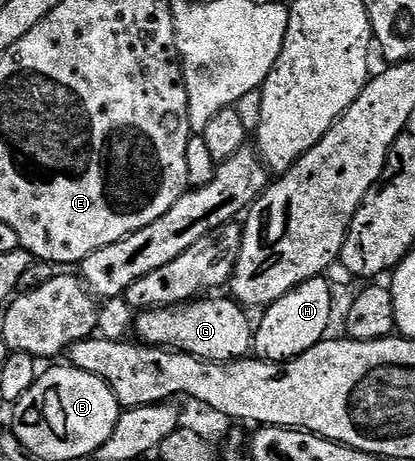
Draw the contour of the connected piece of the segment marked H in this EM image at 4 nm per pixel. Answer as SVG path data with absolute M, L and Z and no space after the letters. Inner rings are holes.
M327 276L306 279L294 287L282 299L267 306L254 325L254 353L261 361L292 361L298 355L310 351L318 342L329 336L328 328L332 325L332 293L334 286Z

